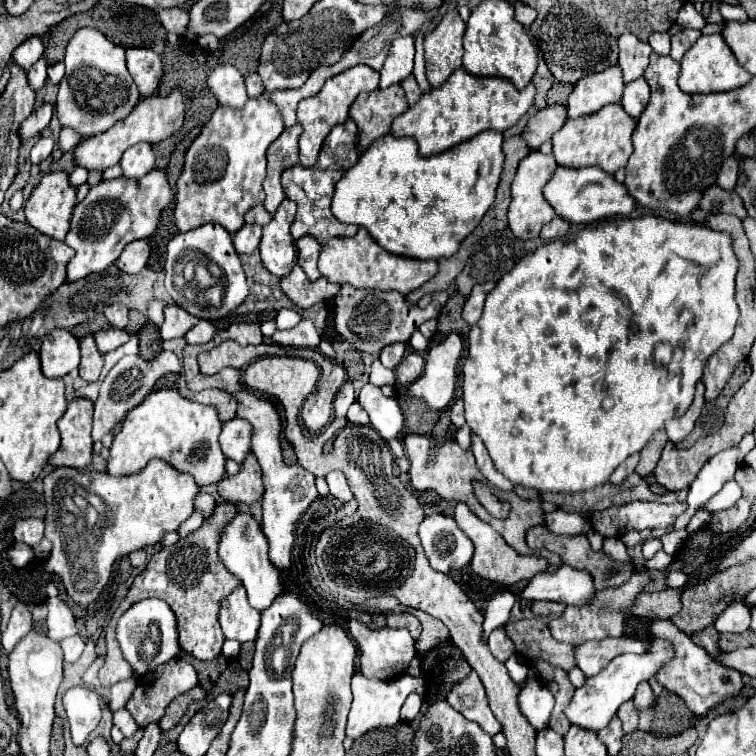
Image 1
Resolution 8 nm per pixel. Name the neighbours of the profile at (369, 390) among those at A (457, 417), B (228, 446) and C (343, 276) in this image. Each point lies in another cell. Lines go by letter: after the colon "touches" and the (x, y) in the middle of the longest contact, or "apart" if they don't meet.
A: apart
B: apart
C: apart

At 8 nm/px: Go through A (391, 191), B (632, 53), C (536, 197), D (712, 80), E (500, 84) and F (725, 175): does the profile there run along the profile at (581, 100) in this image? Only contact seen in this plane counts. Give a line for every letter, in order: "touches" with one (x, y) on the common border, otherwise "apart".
A: apart
B: touches (621, 73)
C: apart
D: apart
E: apart
F: apart

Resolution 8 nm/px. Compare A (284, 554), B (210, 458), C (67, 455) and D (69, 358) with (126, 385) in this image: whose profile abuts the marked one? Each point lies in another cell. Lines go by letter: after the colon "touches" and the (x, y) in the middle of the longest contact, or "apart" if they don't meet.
A: touches (181, 366)
B: touches (132, 409)
C: touches (91, 422)
D: apart

